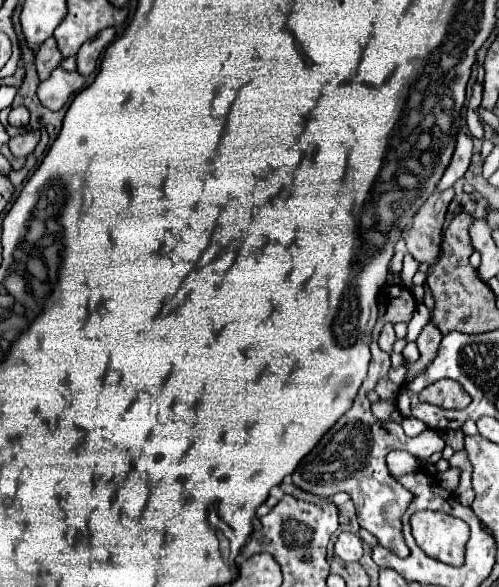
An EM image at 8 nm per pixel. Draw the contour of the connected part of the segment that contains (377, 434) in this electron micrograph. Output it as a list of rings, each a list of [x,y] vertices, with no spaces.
[[[386,285],[380,291],[378,303],[380,303],[380,317],[378,317],[378,323],[376,323],[374,335],[372,335],[372,345],[370,345],[372,361],[370,361],[368,377],[364,379],[364,383],[358,391],[358,397],[354,399],[354,405],[320,439],[320,443],[300,461],[300,465],[292,473],[292,483],[298,489],[302,489],[310,495],[316,495],[316,497],[332,497],[334,493],[340,493],[340,491],[348,493],[352,497],[356,513],[358,513],[358,525],[362,529],[370,531],[382,547],[390,549],[398,557],[408,557],[410,551],[400,535],[400,517],[404,515],[408,505],[414,501],[414,495],[390,475],[390,471],[386,467],[386,455],[394,449],[402,449],[402,451],[412,453],[420,461],[428,461],[430,455],[434,451],[442,451],[446,443],[432,429],[426,429],[424,433],[420,433],[420,437],[406,437],[406,433],[394,435],[390,431],[390,423],[384,423],[378,417],[374,417],[374,413],[370,409],[370,401],[368,401],[366,393],[372,391],[374,385],[378,383],[378,379],[386,377],[390,371],[390,355],[386,355],[384,351],[378,349],[378,335],[380,335],[384,323],[410,321],[416,311],[414,295],[402,285]]]

